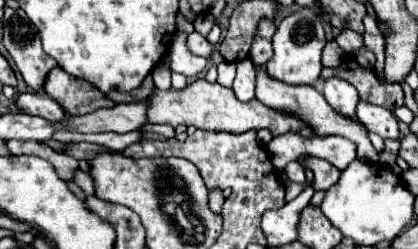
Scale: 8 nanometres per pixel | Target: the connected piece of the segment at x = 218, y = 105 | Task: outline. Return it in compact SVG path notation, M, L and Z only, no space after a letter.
M197 78L195 82L187 84L183 90L159 90L153 88L153 94L147 98L147 122L151 124L171 124L173 128L179 124L185 126L197 126L197 128L205 128L205 130L223 130L223 132L245 132L245 130L261 130L261 128L269 128L273 136L285 134L285 132L299 132L303 138L311 138L313 130L297 120L291 118L289 114L281 114L277 110L267 108L265 104L261 104L257 98L253 98L251 102L241 102L235 98L231 88L221 86L219 82L207 82L205 78Z

